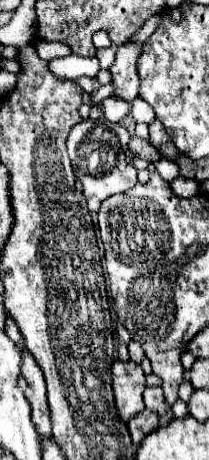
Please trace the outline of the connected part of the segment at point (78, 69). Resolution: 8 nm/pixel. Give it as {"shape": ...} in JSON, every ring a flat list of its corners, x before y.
{"shape":[[69,55,69,57,49,61,49,69,55,77,61,77,61,79,77,79,83,75,95,77,99,71,99,63,95,61,95,57,83,59,79,55]]}

